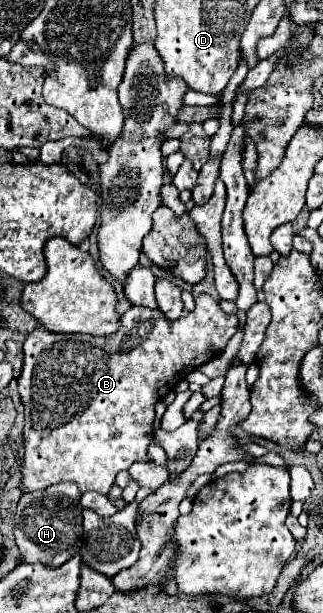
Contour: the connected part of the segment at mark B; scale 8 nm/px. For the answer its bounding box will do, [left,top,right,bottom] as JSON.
[18,293,238,495]

